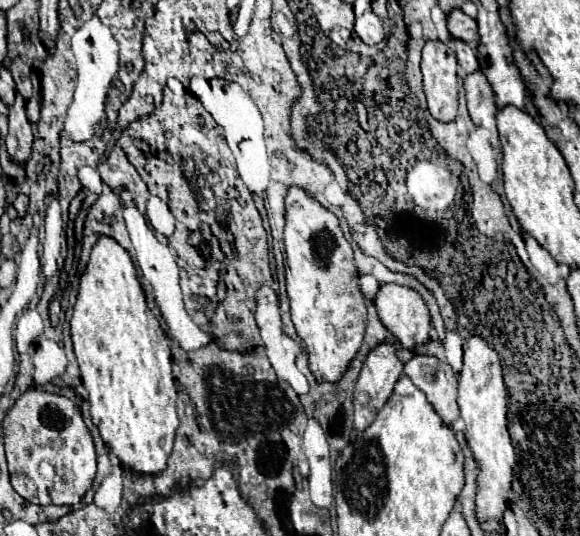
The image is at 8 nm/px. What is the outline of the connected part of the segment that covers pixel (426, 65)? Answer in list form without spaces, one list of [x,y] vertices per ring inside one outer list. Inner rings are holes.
[[[428,40],[422,50],[422,76],[432,116],[444,122],[454,120],[458,110],[458,62],[454,50],[440,40]]]

